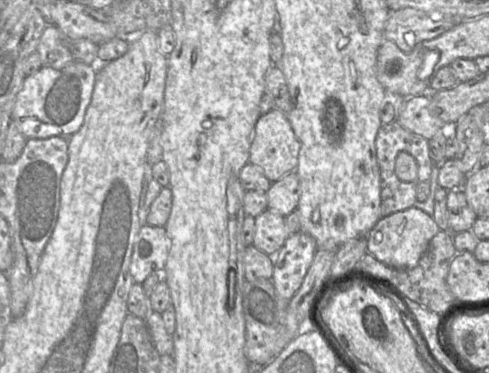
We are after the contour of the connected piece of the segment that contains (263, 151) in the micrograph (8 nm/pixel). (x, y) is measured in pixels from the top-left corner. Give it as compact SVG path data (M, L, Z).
M273 109L261 115L256 122L249 151L249 163L257 166L264 176L273 183L295 171L300 147L301 144L295 136L286 114L279 109Z

